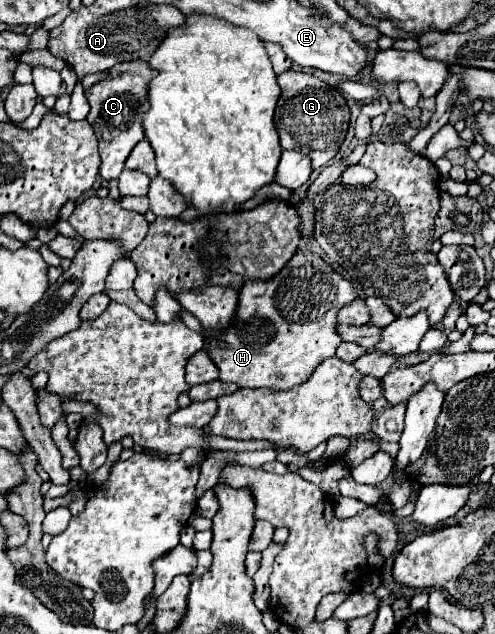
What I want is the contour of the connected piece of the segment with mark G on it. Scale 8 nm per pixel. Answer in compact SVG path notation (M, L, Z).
M286 71L278 75L278 85L282 89L282 95L276 105L274 121L280 135L280 145L282 149L294 149L308 155L312 159L312 167L320 169L334 159L342 141L346 139L350 125L350 107L338 89L326 85L310 73Z

